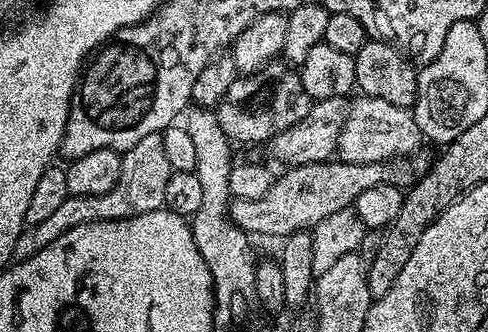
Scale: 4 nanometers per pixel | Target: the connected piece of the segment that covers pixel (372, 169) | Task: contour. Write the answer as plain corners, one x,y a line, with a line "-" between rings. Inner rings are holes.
339,160
302,164
285,169
284,175
273,181
266,196
258,200
235,199
229,205
228,216
239,230
249,236
265,234
268,238
283,240
296,230
312,230
326,216
349,209
366,192
378,184
388,182
391,186
407,188
414,181
411,161
393,160
374,164
350,164

